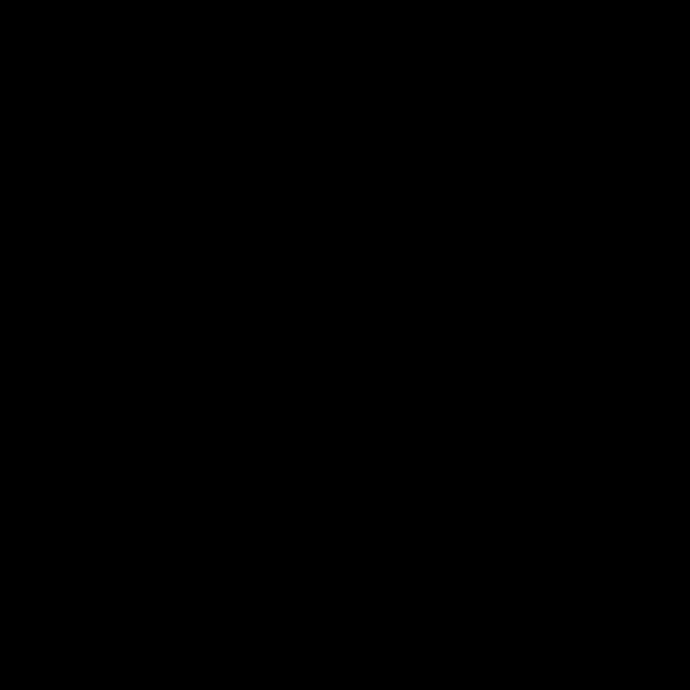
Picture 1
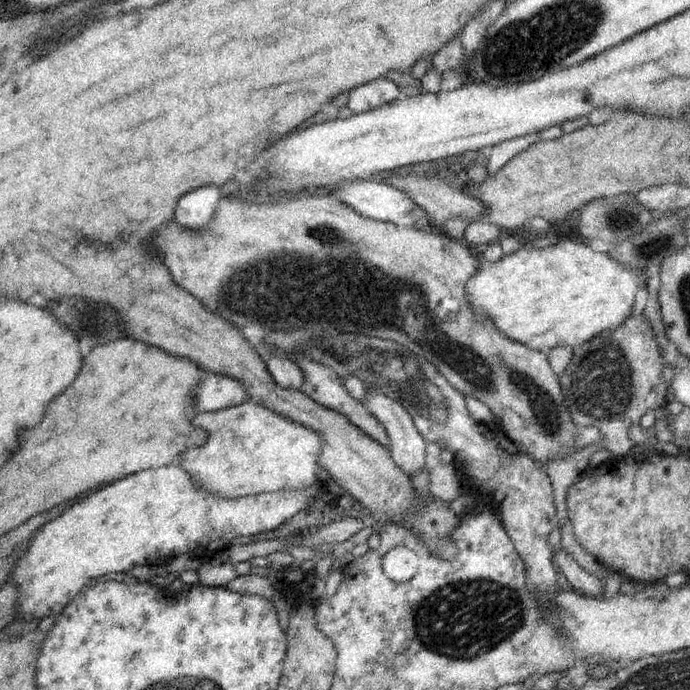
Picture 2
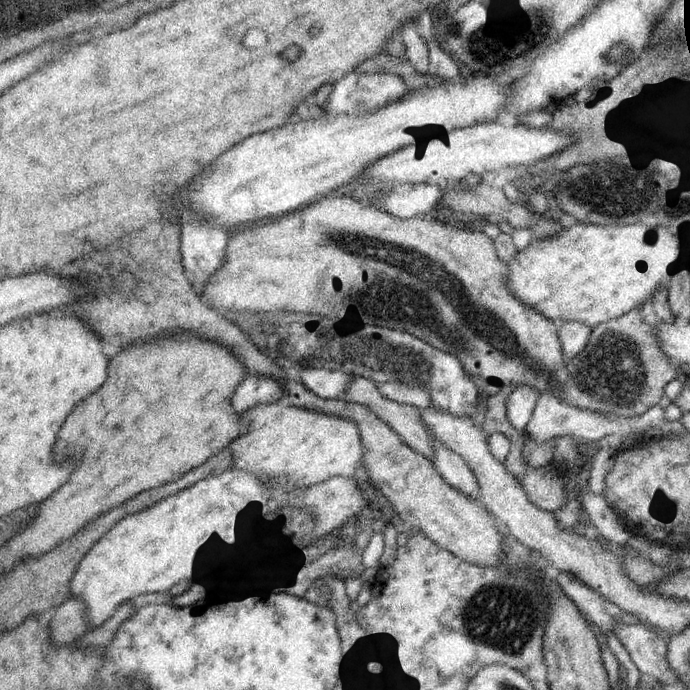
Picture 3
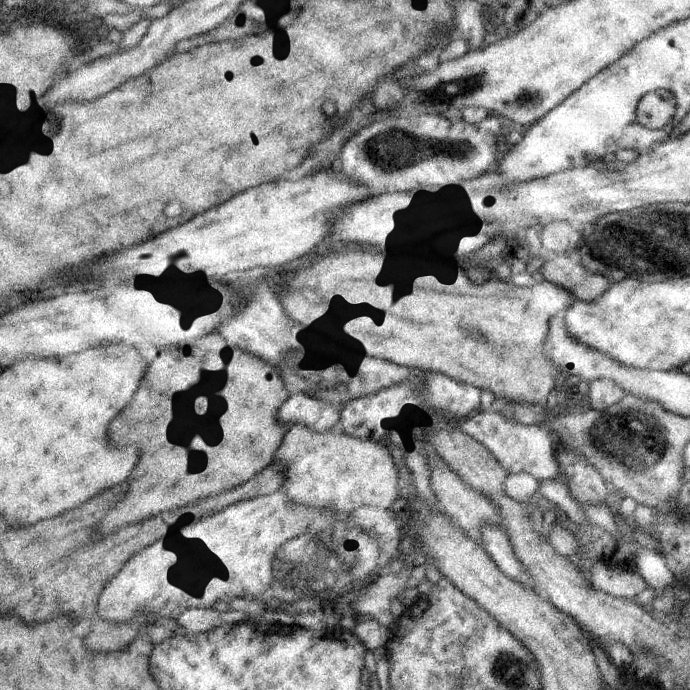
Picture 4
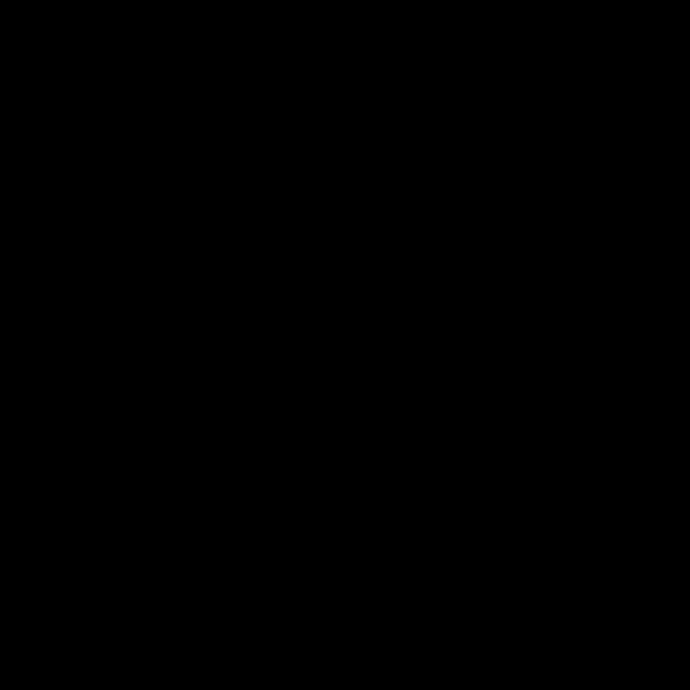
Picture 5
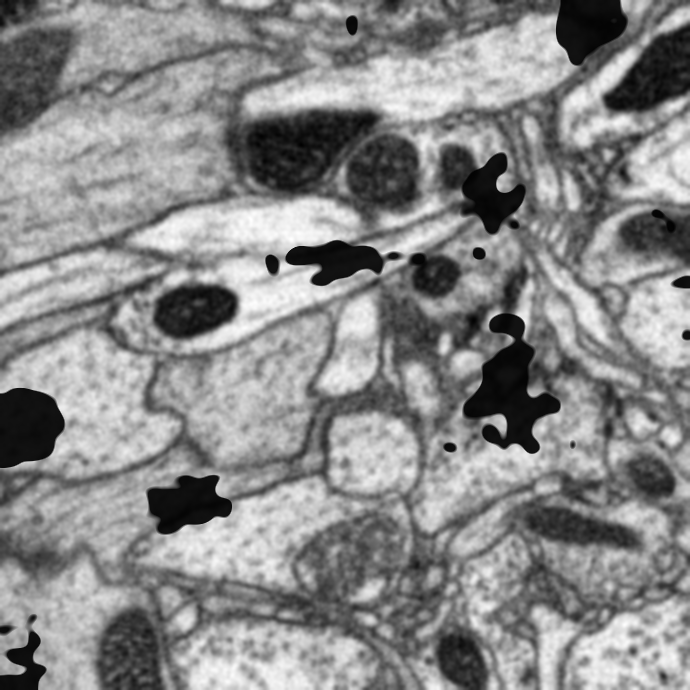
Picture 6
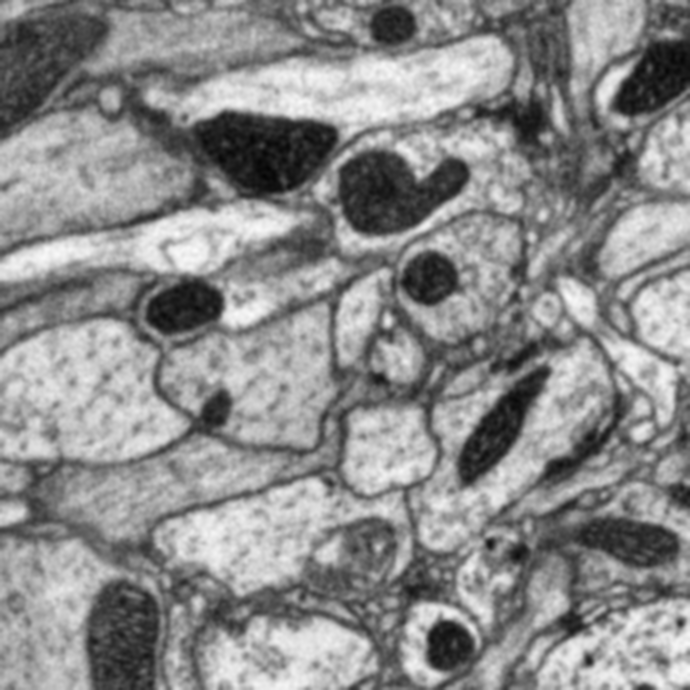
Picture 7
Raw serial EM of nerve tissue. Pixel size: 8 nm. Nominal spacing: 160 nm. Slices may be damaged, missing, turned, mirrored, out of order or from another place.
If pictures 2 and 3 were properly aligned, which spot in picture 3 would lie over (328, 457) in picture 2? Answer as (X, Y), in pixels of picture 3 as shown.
(350, 461)

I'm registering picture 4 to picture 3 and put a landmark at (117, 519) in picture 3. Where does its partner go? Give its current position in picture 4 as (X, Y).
(134, 551)

